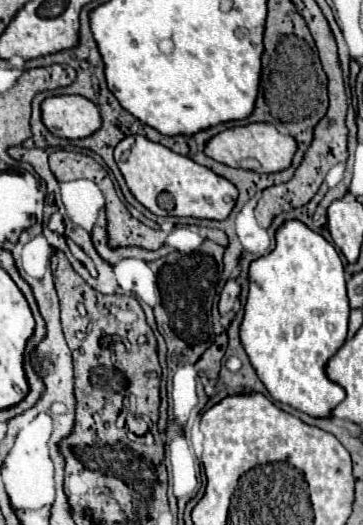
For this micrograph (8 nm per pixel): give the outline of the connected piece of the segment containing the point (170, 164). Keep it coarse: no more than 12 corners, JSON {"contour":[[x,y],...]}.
{"contour":[[127,136],[113,150],[155,216],[225,220],[237,188],[187,156]]}

